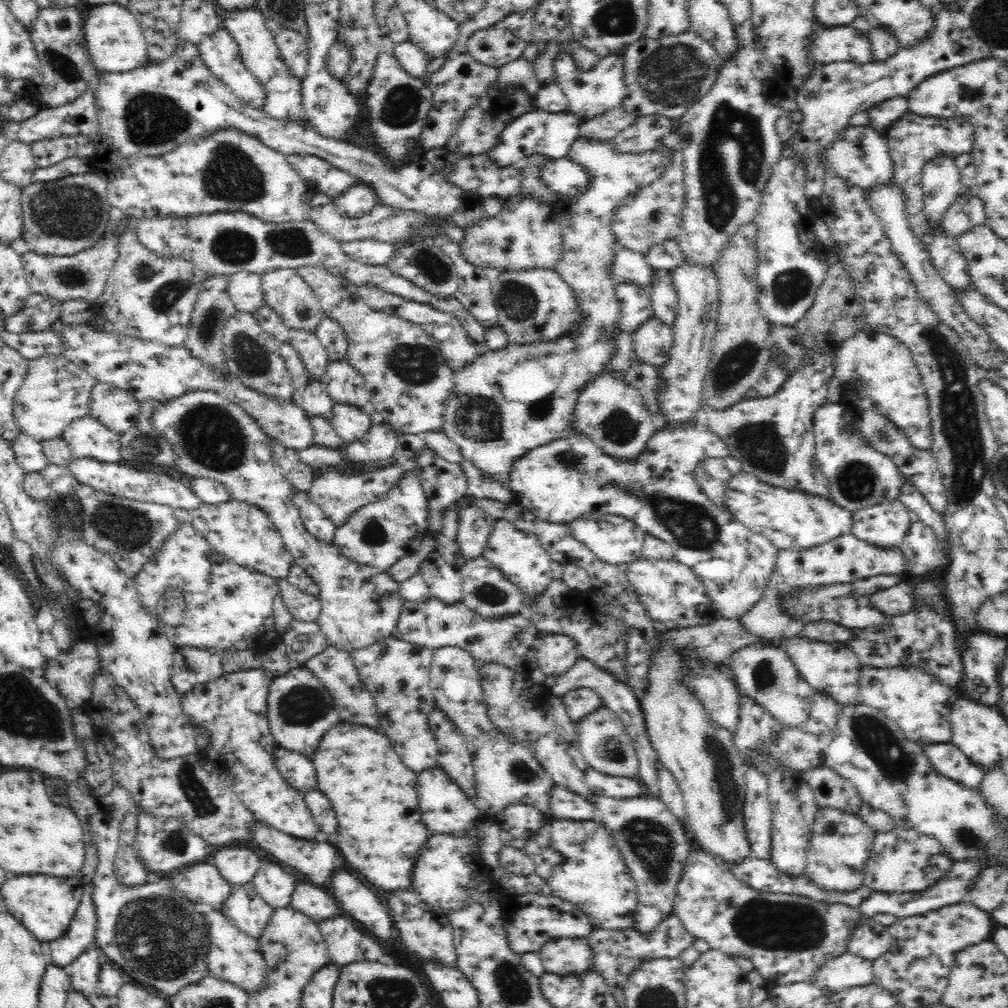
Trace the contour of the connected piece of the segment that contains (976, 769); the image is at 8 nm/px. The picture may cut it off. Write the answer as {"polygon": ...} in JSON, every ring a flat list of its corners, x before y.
{"polygon":[[924,743,922,748,941,775,970,788,980,786,985,775,984,767,972,763,954,743]]}

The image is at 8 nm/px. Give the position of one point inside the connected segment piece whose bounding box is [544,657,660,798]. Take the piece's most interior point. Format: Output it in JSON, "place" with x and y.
{"place":[616,695]}

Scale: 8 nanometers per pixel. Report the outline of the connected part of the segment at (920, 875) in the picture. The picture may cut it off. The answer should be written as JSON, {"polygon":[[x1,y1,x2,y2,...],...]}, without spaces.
{"polygon":[[896,826,875,832,874,845,864,867,864,886,876,892,921,892,941,880,952,866,953,861,932,835]]}

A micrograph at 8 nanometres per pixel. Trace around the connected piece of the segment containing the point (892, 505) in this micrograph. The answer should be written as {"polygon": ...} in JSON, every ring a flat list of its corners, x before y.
{"polygon":[[898,499,882,502,853,512,854,524,850,532,874,546,896,548,904,542,906,533,914,521,908,508]]}

